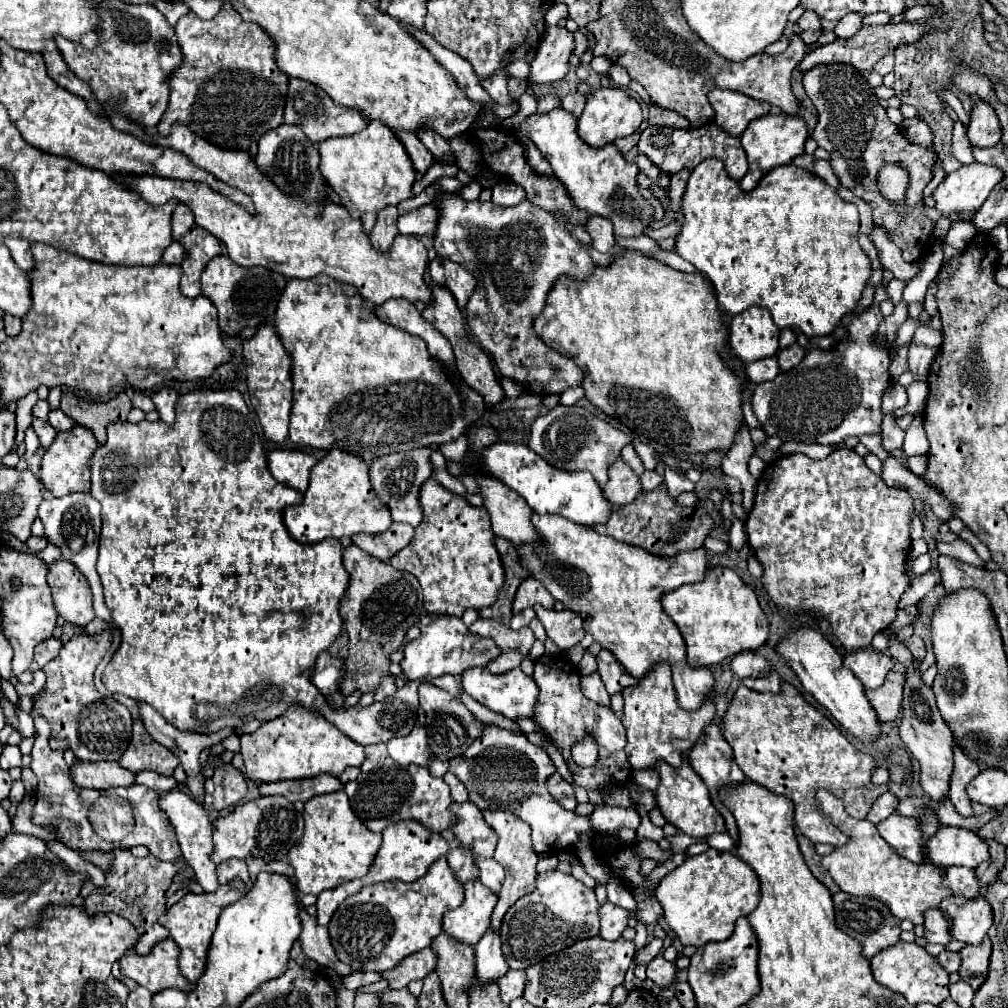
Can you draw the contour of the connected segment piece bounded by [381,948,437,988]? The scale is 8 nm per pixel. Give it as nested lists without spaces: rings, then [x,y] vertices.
[[[425,948],[421,952],[415,952],[413,956],[407,956],[393,972],[383,972],[383,980],[389,982],[389,988],[405,988],[413,980],[421,980],[425,974],[429,974],[435,968],[435,952],[431,948]]]

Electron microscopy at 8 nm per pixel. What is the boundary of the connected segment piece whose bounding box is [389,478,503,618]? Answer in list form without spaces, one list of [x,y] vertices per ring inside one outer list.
[[[433,478],[421,486],[419,504],[423,522],[415,528],[413,540],[389,564],[417,576],[423,588],[423,606],[431,614],[461,618],[467,608],[491,606],[503,586],[503,566],[493,544],[495,534],[487,510],[471,506],[463,496],[449,492]]]

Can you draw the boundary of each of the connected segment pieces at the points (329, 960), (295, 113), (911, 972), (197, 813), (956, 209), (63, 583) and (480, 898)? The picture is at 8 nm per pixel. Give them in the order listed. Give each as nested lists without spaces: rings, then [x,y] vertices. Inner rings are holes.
[[[299,900],[299,916],[301,916],[301,926],[303,926],[301,936],[299,936],[303,954],[309,956],[311,960],[319,962],[325,968],[333,968],[341,976],[351,974],[351,968],[347,964],[341,964],[341,960],[337,960],[333,946],[329,944],[327,928],[319,926],[317,918],[313,918],[305,912],[305,906],[301,904],[301,900]]]
[[[299,78],[289,80],[289,92],[287,92],[283,120],[285,120],[285,124],[299,126],[307,134],[307,138],[313,140],[315,144],[319,144],[327,138],[355,134],[355,132],[363,130],[367,124],[365,118],[361,116],[361,112],[357,112],[357,108],[345,108],[345,106],[333,102],[333,98],[327,96],[321,88],[317,88],[315,84],[309,84],[307,80],[299,80]]]
[[[897,942],[895,946],[883,948],[871,958],[871,970],[873,976],[879,984],[885,988],[899,992],[905,996],[909,1004],[919,1004],[919,1002],[929,1002],[929,1004],[941,1004],[945,998],[949,998],[949,974],[945,968],[937,964],[937,958],[931,956],[925,948],[917,944],[907,944],[907,942]]]
[[[169,790],[169,792],[161,794],[159,796],[159,808],[163,808],[163,812],[167,814],[169,824],[175,830],[175,838],[181,846],[183,858],[185,858],[187,866],[193,868],[193,872],[195,872],[195,880],[203,886],[205,892],[215,892],[219,884],[217,884],[217,876],[215,876],[215,864],[211,860],[211,850],[213,850],[211,832],[213,832],[213,826],[211,826],[207,810],[201,804],[197,804],[189,794],[185,794],[181,790]]]
[[[979,162],[961,166],[953,174],[947,174],[933,192],[935,210],[951,222],[963,222],[963,212],[979,210],[1001,178],[1003,172],[995,166],[983,166]]]
[[[67,560],[49,566],[49,588],[57,614],[75,626],[87,626],[93,618],[91,590],[85,576]]]
[[[479,880],[465,886],[465,900],[459,908],[443,916],[443,932],[461,940],[461,944],[475,946],[483,932],[489,928],[491,912],[497,904],[497,896],[485,888]]]

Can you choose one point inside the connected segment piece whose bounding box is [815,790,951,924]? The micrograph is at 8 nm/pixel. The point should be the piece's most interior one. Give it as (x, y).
(866, 866)

